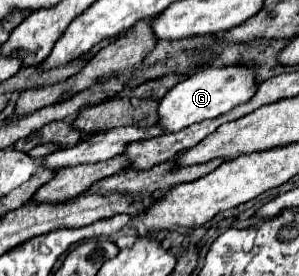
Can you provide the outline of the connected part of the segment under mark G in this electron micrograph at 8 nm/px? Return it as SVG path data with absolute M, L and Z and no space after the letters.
M227 65L227 67L207 67L193 73L191 77L177 83L159 105L159 125L167 127L167 133L177 133L193 123L215 119L229 109L247 103L257 91L257 73L245 65Z

